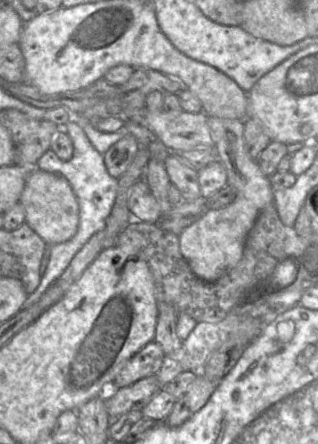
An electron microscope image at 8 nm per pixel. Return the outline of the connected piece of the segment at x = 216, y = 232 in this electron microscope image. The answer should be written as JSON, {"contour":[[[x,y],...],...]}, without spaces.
{"contour":[[[208,116],[208,127],[214,141],[216,158],[224,165],[228,184],[236,190],[236,198],[226,207],[206,210],[178,236],[180,252],[192,272],[206,282],[215,282],[242,258],[245,243],[259,213],[274,202],[270,178],[260,169],[245,148],[244,121]]]}

